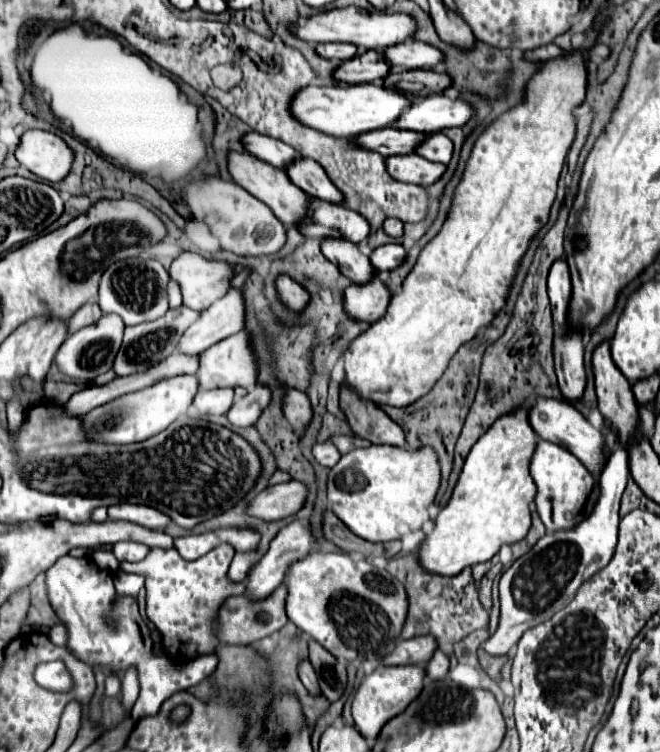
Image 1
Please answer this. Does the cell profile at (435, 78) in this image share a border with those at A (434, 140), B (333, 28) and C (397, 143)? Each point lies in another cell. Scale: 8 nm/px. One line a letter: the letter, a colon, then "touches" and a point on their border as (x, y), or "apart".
A: apart
B: apart
C: apart

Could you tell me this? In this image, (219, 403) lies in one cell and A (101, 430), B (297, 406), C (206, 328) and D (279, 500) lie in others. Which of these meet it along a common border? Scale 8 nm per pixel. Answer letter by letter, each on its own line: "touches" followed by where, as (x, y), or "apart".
A: touches (193, 398)
B: apart
C: apart
D: apart

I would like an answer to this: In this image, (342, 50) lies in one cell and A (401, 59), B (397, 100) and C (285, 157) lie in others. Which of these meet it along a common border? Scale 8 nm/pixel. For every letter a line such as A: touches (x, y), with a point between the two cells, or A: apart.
A: apart
B: apart
C: apart

